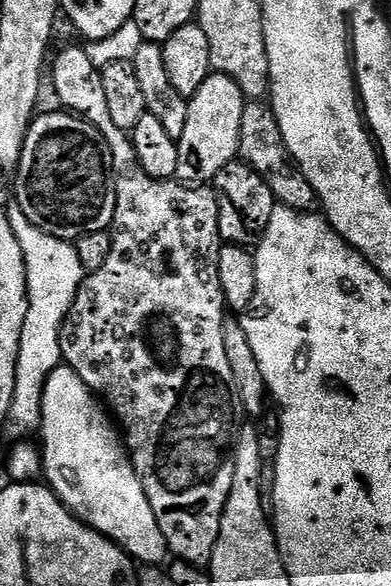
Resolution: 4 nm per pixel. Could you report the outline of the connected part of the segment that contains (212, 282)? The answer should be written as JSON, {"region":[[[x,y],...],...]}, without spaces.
{"region":[[[67,46],[56,58],[54,55],[49,66],[49,82],[55,85],[55,94],[59,97],[59,102],[63,105],[60,107],[64,111],[86,118],[105,136],[113,156],[115,187],[117,188],[117,208],[111,234],[109,260],[105,260],[105,268],[90,271],[79,286],[75,302],[67,314],[67,320],[63,324],[63,331],[59,337],[63,362],[71,366],[77,376],[81,376],[81,380],[91,389],[91,393],[102,399],[109,407],[110,413],[117,419],[131,463],[135,465],[137,476],[145,488],[145,496],[157,516],[157,524],[161,528],[161,536],[167,541],[168,551],[172,555],[175,554],[176,559],[192,564],[203,564],[210,559],[213,548],[217,544],[221,516],[225,512],[225,504],[233,488],[235,453],[239,450],[241,435],[244,433],[243,421],[245,421],[241,396],[237,392],[233,372],[229,369],[229,359],[225,356],[225,317],[223,318],[225,303],[219,279],[219,247],[221,245],[219,200],[214,189],[192,188],[178,180],[162,182],[149,176],[145,168],[141,168],[128,131],[117,128],[117,124],[113,124],[113,116],[109,116],[109,103],[105,97],[105,84],[101,84],[100,67],[93,64],[90,53],[86,49],[82,50],[79,46]]]}

